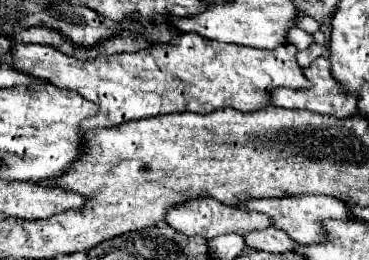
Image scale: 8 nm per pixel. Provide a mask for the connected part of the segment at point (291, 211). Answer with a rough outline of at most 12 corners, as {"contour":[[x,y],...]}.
{"contour":[[315,194],[251,198],[299,244],[323,242],[321,222],[351,218],[345,204]]}

